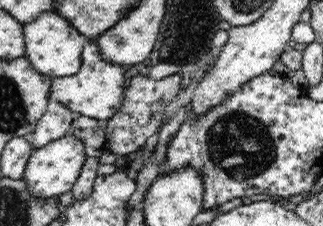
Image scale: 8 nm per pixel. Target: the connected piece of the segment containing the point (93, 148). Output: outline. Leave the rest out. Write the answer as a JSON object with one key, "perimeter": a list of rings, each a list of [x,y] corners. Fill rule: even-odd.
{"perimeter":[[[81,115],[72,122],[69,133],[84,141],[84,151],[88,157],[99,158],[106,151],[107,134],[104,123],[99,120]]]}

